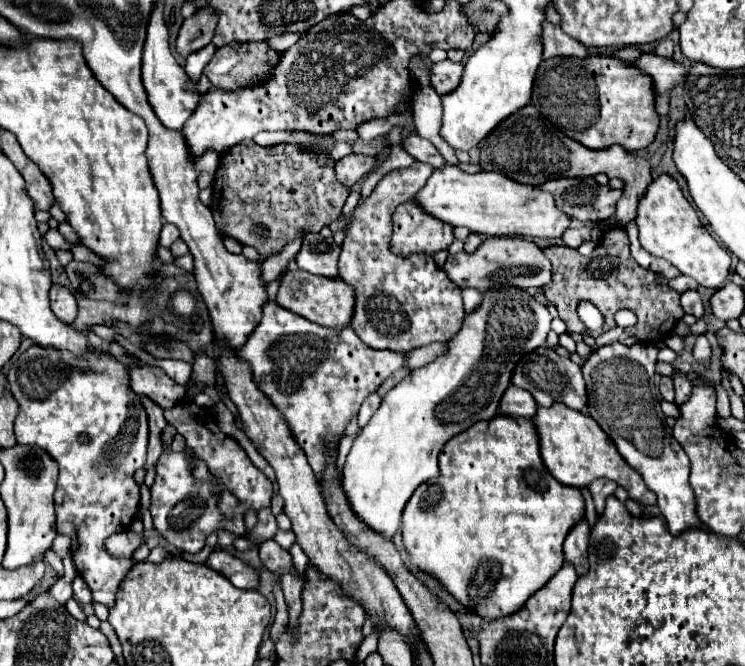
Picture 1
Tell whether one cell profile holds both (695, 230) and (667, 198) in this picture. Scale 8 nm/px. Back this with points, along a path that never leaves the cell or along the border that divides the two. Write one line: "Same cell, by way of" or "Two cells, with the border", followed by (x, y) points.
Same cell, by way of (682, 215)

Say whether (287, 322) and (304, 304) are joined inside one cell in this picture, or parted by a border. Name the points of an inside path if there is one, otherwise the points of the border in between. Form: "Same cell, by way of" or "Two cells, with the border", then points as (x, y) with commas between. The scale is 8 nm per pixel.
Two cells, with the border (276, 302), (282, 308), (286, 308), (286, 310), (326, 328), (344, 329), (350, 325)

